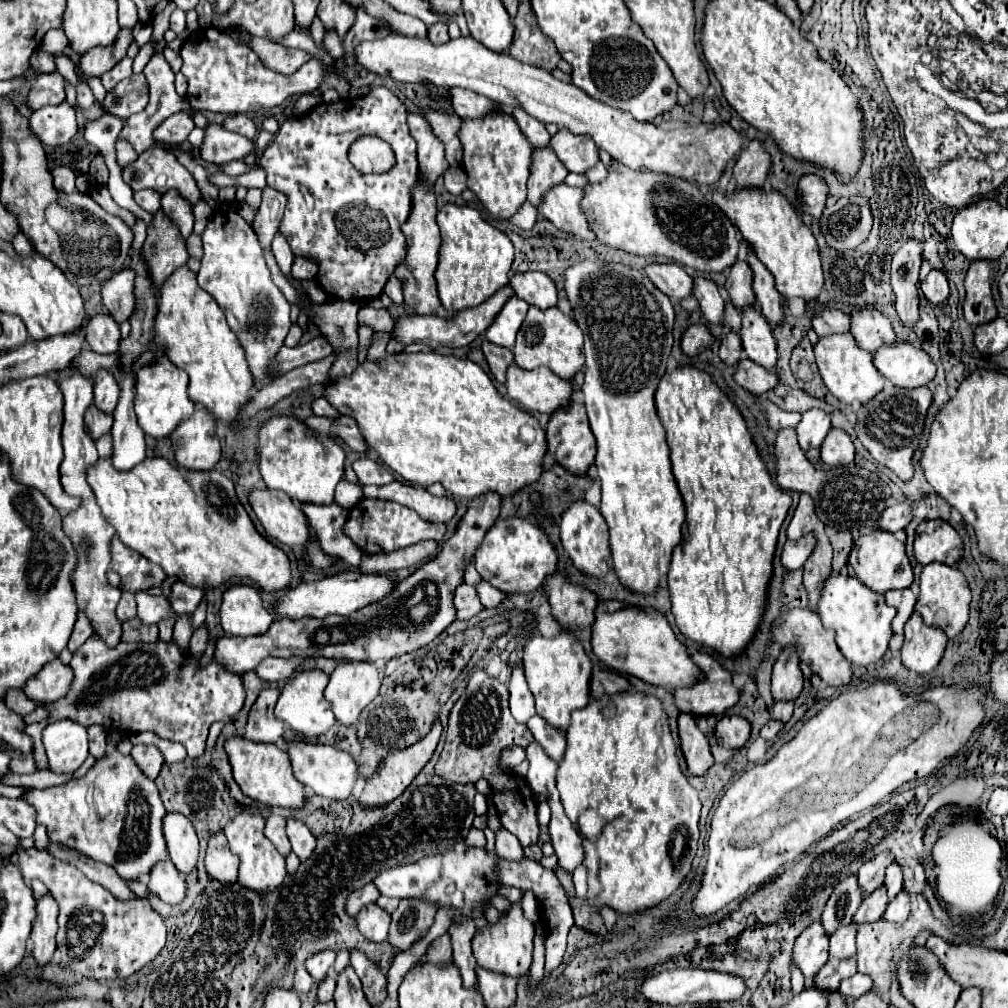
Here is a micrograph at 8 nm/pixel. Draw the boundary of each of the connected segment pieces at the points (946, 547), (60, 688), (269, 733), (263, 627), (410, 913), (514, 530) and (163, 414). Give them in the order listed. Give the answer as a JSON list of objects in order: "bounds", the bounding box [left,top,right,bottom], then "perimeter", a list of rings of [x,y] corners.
[{"bounds":[914,520,964,568],"perimeter":[[[944,520],[924,522],[924,530],[914,540],[914,554],[920,564],[946,562],[948,566],[958,568],[962,552],[964,552],[962,538]]]},{"bounds":[22,658,72,704],"perimeter":[[[56,658],[48,662],[36,676],[32,676],[22,690],[30,700],[42,704],[46,700],[58,700],[58,696],[64,696],[72,678],[72,668]]]},{"bounds":[246,688,284,742],"perimeter":[[[268,688],[262,690],[248,714],[248,724],[246,724],[246,738],[254,742],[276,742],[282,738],[284,724],[274,716],[274,706],[280,696],[278,688]]]},{"bounds":[220,584,274,636],"perimeter":[[[236,584],[222,594],[220,620],[224,632],[230,636],[256,636],[266,632],[274,618],[262,606],[258,588]]]},{"bounds":[388,898,438,952],"perimeter":[[[402,898],[400,906],[392,912],[388,940],[396,952],[410,948],[416,940],[426,936],[434,922],[438,904],[428,904],[422,898]]]},{"bounds":[474,518,558,592],"perimeter":[[[504,518],[498,520],[482,538],[474,552],[474,566],[482,580],[490,582],[502,592],[534,592],[542,586],[546,574],[554,572],[558,564],[558,554],[550,546],[548,536],[524,518]]]},{"bounds":[136,356,194,438],"perimeter":[[[166,356],[158,358],[154,364],[142,366],[136,376],[136,416],[140,428],[154,436],[164,438],[174,432],[174,428],[194,412],[194,402],[188,398],[188,374],[174,366]]]}]

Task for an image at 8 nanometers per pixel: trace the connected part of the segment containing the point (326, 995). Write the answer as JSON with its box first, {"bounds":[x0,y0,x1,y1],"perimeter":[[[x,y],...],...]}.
{"bounds":[318,970,336,1002],"perimeter":[[[330,970],[326,978],[318,984],[318,1002],[330,1002],[334,988],[336,988],[336,972]]]}

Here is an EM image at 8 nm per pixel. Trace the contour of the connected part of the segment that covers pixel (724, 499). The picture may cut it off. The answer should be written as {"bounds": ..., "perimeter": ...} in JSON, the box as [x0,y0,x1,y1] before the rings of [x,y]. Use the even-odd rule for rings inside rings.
{"bounds":[656,366,792,656],"perimeter":[[[694,366],[668,370],[656,388],[656,408],[666,428],[672,472],[686,506],[681,543],[673,551],[668,570],[672,612],[686,638],[720,650],[724,656],[736,656],[746,648],[760,624],[778,532],[792,498],[774,484],[744,416],[708,372]]]}

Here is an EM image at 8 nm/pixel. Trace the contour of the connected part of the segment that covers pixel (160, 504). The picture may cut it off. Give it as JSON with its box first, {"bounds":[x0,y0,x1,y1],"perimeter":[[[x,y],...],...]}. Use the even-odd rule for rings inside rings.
{"bounds":[86,458,288,590],"perimeter":[[[98,458],[96,464],[86,468],[86,478],[102,514],[114,526],[118,538],[128,548],[158,564],[166,576],[178,576],[182,582],[196,588],[220,586],[232,576],[248,578],[262,590],[282,590],[288,586],[288,556],[256,532],[250,516],[236,498],[234,484],[218,470],[188,470],[172,466],[166,458],[146,458],[132,470],[120,472],[112,466],[112,458]]]}

